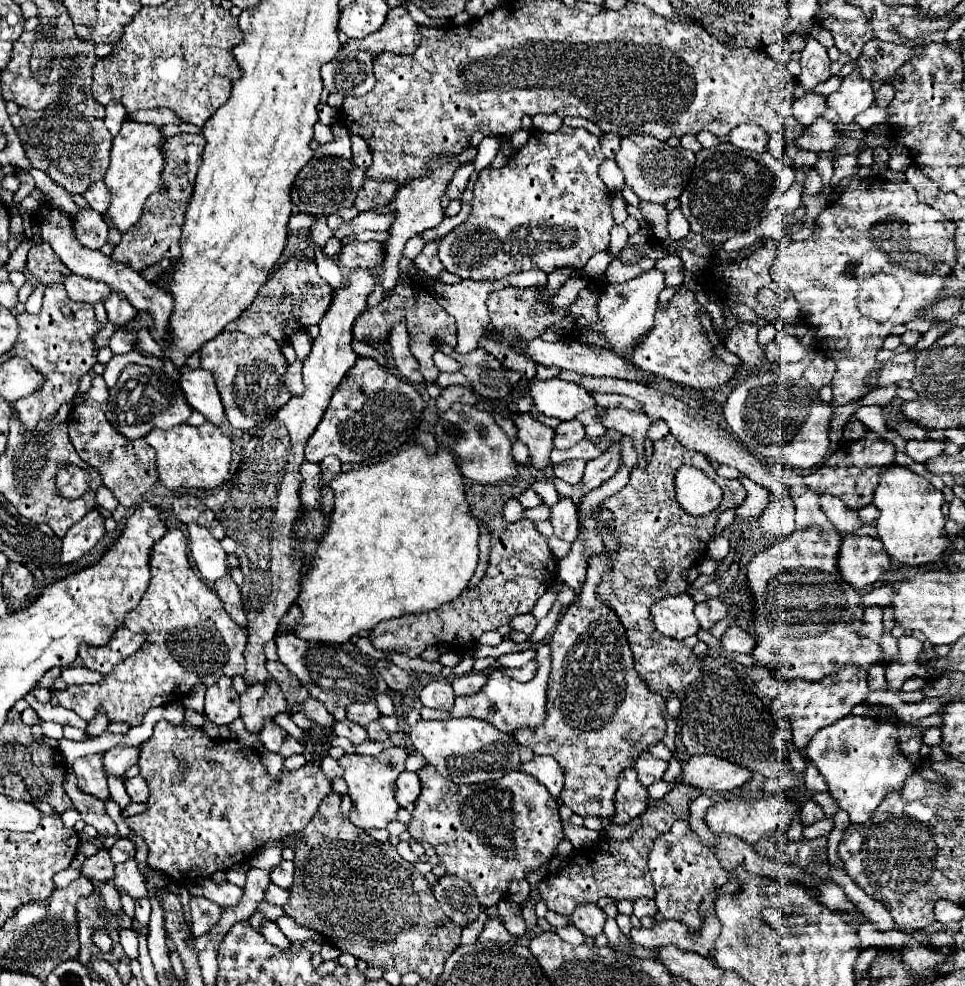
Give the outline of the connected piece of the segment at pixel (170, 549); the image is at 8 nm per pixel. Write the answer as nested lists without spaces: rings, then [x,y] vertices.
[[[170,529],[160,541],[154,543],[154,551],[150,555],[150,571],[152,571],[150,585],[144,591],[134,613],[130,613],[126,619],[126,625],[130,631],[134,631],[134,633],[146,631],[146,635],[148,635],[146,643],[134,655],[130,655],[120,665],[116,665],[112,675],[104,677],[100,683],[68,685],[64,691],[50,689],[50,693],[58,699],[60,707],[72,709],[82,719],[94,719],[94,715],[98,715],[98,707],[100,707],[100,709],[104,709],[108,719],[138,727],[150,707],[166,705],[166,699],[170,701],[170,697],[186,695],[186,693],[190,693],[190,689],[194,685],[202,683],[202,685],[210,687],[214,681],[218,681],[220,671],[228,677],[244,675],[246,663],[244,663],[242,653],[244,653],[244,645],[248,641],[246,629],[230,619],[220,597],[210,587],[204,585],[204,581],[198,573],[192,571],[190,561],[188,561],[188,545],[186,543],[188,543],[186,535],[178,529]]]

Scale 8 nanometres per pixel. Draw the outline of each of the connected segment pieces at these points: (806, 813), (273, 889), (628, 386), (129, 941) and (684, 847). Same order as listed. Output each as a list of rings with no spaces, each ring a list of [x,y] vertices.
[[[806,801],[802,807],[800,807],[800,823],[802,825],[810,825],[814,821],[820,821],[824,819],[824,811],[818,803],[814,801]]]
[[[270,883],[270,885],[268,885],[268,889],[264,891],[264,901],[272,903],[272,905],[282,907],[286,899],[288,899],[288,891],[284,891],[284,889],[280,889],[280,887],[272,885],[272,883]]]
[[[562,371],[558,373],[560,379],[568,379],[580,387],[584,387],[588,393],[620,393],[620,395],[626,395],[626,397],[634,397],[636,401],[640,401],[644,405],[644,411],[646,415],[652,419],[652,417],[660,417],[668,423],[670,427],[670,433],[688,449],[694,449],[694,451],[700,451],[704,453],[708,459],[714,459],[718,461],[720,465],[728,465],[728,467],[734,467],[738,469],[742,475],[748,475],[754,483],[758,485],[764,485],[768,491],[770,491],[770,503],[772,501],[792,501],[792,495],[790,495],[790,489],[788,487],[782,487],[774,481],[772,477],[772,471],[768,471],[768,467],[764,463],[760,463],[756,457],[752,457],[740,443],[736,443],[724,429],[720,429],[714,421],[702,417],[694,407],[690,407],[686,401],[680,401],[676,397],[670,397],[654,387],[646,387],[642,383],[634,383],[634,381],[624,381],[624,379],[616,379],[616,377],[588,377],[588,375],[580,375],[580,373],[574,373],[574,371]]]
[[[120,929],[120,945],[124,947],[130,959],[138,957],[138,939],[136,939],[134,929]]]
[[[676,821],[670,831],[658,835],[652,845],[650,861],[648,861],[654,887],[656,887],[656,905],[664,919],[674,919],[688,925],[694,933],[702,929],[704,917],[700,913],[702,899],[716,891],[720,885],[728,883],[728,871],[722,867],[716,847],[704,845],[700,837],[692,831],[688,821]]]

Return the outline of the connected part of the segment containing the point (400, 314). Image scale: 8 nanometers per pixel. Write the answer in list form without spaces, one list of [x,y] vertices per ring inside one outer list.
[[[398,283],[376,307],[364,309],[356,321],[354,321],[354,339],[360,339],[368,345],[378,347],[386,347],[388,345],[388,337],[390,337],[390,329],[396,323],[406,323],[408,335],[410,335],[410,351],[416,357],[416,361],[420,363],[422,375],[426,377],[426,381],[436,381],[438,377],[438,369],[432,361],[432,355],[436,351],[436,347],[430,343],[432,335],[442,337],[448,345],[456,345],[456,325],[454,325],[454,317],[450,313],[446,313],[438,301],[430,295],[430,291],[422,285],[422,283]]]

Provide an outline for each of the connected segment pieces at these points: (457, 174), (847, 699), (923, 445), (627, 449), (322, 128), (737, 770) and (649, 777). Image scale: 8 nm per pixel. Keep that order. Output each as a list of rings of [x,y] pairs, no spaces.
[[[464,163],[464,165],[460,165],[460,167],[454,171],[452,181],[448,183],[446,197],[462,197],[462,193],[464,193],[464,189],[466,189],[468,179],[470,179],[472,173],[474,173],[474,163]]]
[[[856,667],[840,669],[834,675],[828,675],[826,681],[820,683],[806,683],[806,681],[792,681],[788,693],[780,695],[778,699],[773,699],[771,703],[772,711],[777,711],[780,715],[788,717],[792,723],[792,735],[794,735],[794,745],[798,749],[804,749],[812,735],[822,729],[832,725],[832,721],[848,715],[852,707],[856,705],[856,683],[866,681],[866,671],[856,671]]]
[[[908,441],[904,453],[918,463],[926,463],[928,459],[942,455],[944,447],[946,443],[940,443],[940,441]]]
[[[622,437],[620,441],[624,441],[624,465],[628,467],[628,471],[632,471],[636,467],[636,463],[638,463],[638,457],[636,457],[636,453],[632,449],[632,439]]]
[[[316,123],[316,125],[314,125],[314,139],[316,139],[318,143],[330,143],[330,141],[334,141],[334,133],[332,133],[330,127]]]
[[[694,755],[682,767],[682,783],[702,791],[732,791],[752,779],[752,771],[714,755]]]
[[[644,751],[644,753],[638,755],[638,759],[634,763],[634,769],[638,773],[640,783],[644,787],[648,787],[648,785],[652,785],[652,783],[656,783],[656,781],[662,779],[664,771],[668,769],[668,761],[656,759],[656,757],[652,757],[650,751]]]

